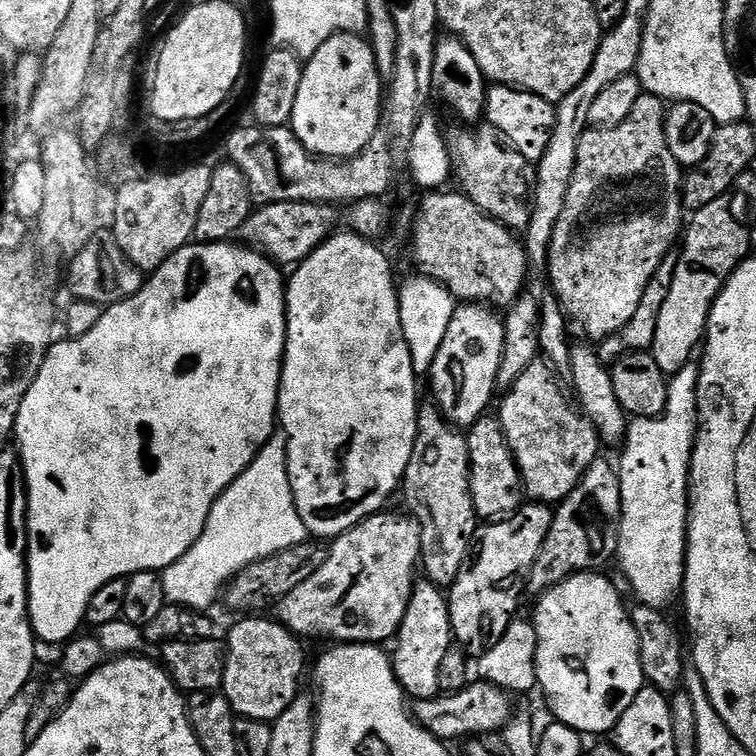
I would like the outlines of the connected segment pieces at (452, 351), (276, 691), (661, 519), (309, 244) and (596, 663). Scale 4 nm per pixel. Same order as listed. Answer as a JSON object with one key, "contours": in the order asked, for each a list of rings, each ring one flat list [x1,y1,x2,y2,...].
{"contours":[[[464,302,459,305,450,320,450,330,446,330,446,338,438,350,438,358,434,358,430,381,432,380,432,392,435,403,439,405,445,416,453,424,461,429,471,428,475,420,480,419,489,411,488,408,498,396,496,383,498,382,498,370,502,366,502,354,506,342,506,330,504,328,504,316,495,307,475,302]],[[275,619,269,620,240,620,228,632,228,640,226,639,226,670,224,671,224,687,222,689,224,697,230,702,233,713,237,717,245,716,246,718,254,718,255,720,273,721,282,714,282,710,286,710,286,706,290,706,290,702,301,691,300,675,304,672,304,652,300,649,301,641,297,639,293,633,289,632,283,624]],[[689,362,686,366,682,366,682,370,678,370,677,372,671,373,669,382,668,382,668,397,666,398,666,410,662,415,655,416,654,418,636,418,629,423,628,426,628,434,624,437,624,443,622,445,622,451,624,453,621,454,620,460,618,459,618,471,620,473,620,485,622,486,622,518,620,519,620,541,618,542,618,546,616,547,616,555,615,559,620,560,620,569,619,571,628,579,628,586,631,592,631,595,636,595,635,598,639,603,645,604,646,606,650,606,651,608,659,608,661,610,667,609,667,604,677,603,678,597,681,595,683,586,684,586,684,563,686,562,686,558,688,557,688,471,692,469,692,448,696,444,696,433,698,431,698,425,700,422,700,411,698,410,698,398,696,397,696,391,698,390,698,378,700,377,700,366,699,363]],[[278,202,257,207,242,229,242,240,257,252,263,252,277,265,295,266,315,248,322,246,341,227,341,209,335,204,314,202]],[[585,570,576,573,576,575,574,576,569,576,567,580,564,580,560,584,554,585,553,588,547,589,547,591,545,591,543,595,541,595,539,599,537,599,541,600,538,601,536,604,536,618,534,618,534,625,536,630,536,683,538,685,539,691,544,691,544,696,546,699,548,699,548,704,550,707,552,707,553,714,556,715,553,717,555,717,555,719,559,721,559,723,565,724,566,726,570,726,576,732,579,732,588,738,591,738,591,736,600,736,603,734,603,732,604,735,611,733,612,727,618,722,618,718,622,718,622,714,626,714,626,706,630,706,630,702,634,702,634,698,638,694,638,690,642,690,646,687,646,681,644,675,642,674,642,662,640,661,640,651,638,650,638,634,636,633,636,631,634,630,634,626,632,625,632,617,630,615,629,609,627,607,624,609,624,604,622,601,620,601,623,600,622,593,616,589,615,583,613,583,611,579,607,580,606,577,600,575,604,574,597,574,595,571,592,570]]]}

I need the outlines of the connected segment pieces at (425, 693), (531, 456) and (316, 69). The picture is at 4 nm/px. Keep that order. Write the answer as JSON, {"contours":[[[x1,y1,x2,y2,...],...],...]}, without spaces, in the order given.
{"contours":[[[427,582,417,583,412,591,410,602,407,604,406,617,399,628,394,640,395,650,390,656,390,668,394,677,400,684,401,691,411,699,425,700,441,693,438,686,439,663,445,650,453,645,452,627,450,626,449,606,447,595,434,584]],[[536,359,522,370,522,378,503,393,504,401,502,396,498,411,500,425,524,479,525,493,533,501,549,506,559,505,579,486,580,479,602,451,596,428,583,411,574,407,570,396,568,401,555,375,559,376,551,363]],[[339,32,305,63,302,87,294,101,291,130,306,151,317,158,351,158,374,138,382,123,386,88,372,45,363,35]]]}

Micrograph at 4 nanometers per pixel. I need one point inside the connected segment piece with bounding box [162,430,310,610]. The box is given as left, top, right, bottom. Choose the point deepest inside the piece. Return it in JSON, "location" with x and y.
{"location":[256,517]}

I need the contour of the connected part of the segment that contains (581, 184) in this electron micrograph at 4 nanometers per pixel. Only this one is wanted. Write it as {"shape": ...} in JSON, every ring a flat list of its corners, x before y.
{"shape":[[641,94,626,122,613,128,589,127,578,142,574,178,570,190,566,190,566,204,562,214,558,214,558,226,554,226,546,271,556,283,555,295,562,301,565,313,585,308,584,332,589,336,585,337,592,342,605,340,634,318,650,278,654,278,662,258,677,247,686,228,682,169,674,154,670,154,670,146,666,146,665,115,665,101]]}

